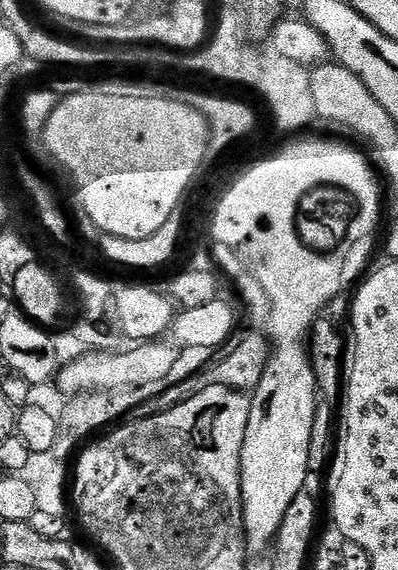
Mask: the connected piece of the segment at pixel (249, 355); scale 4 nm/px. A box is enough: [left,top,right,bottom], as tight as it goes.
[127,331,271,420]

